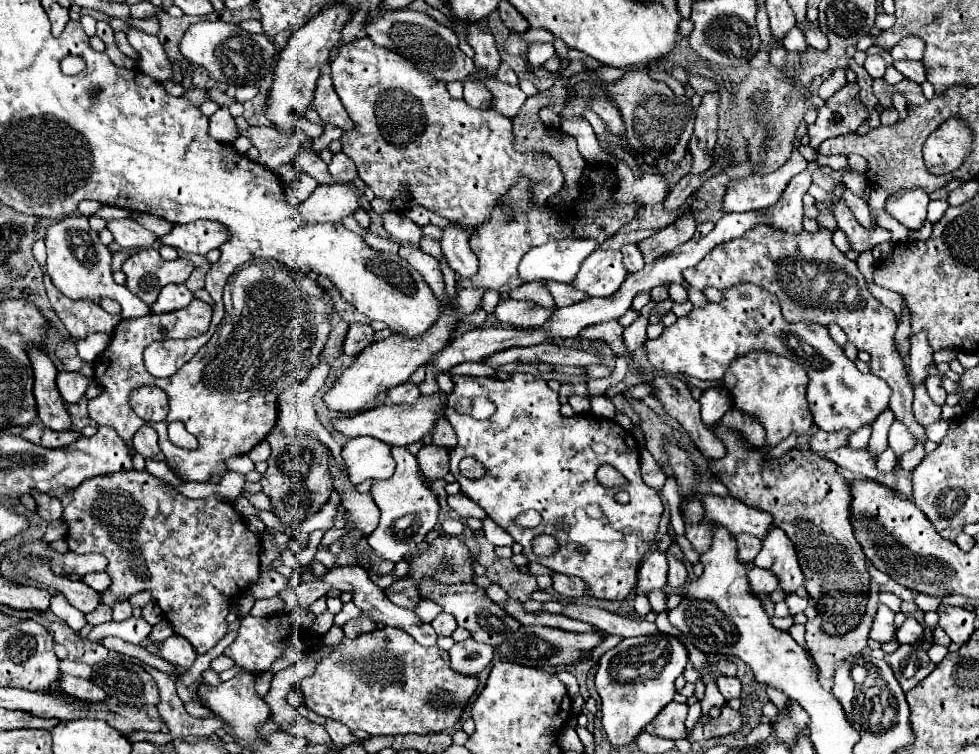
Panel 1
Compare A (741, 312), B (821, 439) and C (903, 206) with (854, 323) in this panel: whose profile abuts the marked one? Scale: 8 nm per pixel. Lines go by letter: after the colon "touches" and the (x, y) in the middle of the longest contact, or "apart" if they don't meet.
A: touches (776, 302)
B: apart
C: apart

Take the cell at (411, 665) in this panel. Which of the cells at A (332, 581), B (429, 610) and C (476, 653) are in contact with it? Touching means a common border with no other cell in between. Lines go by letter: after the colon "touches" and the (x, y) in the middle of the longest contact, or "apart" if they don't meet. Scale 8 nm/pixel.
A: touches (411, 635)
B: apart
C: touches (456, 671)

